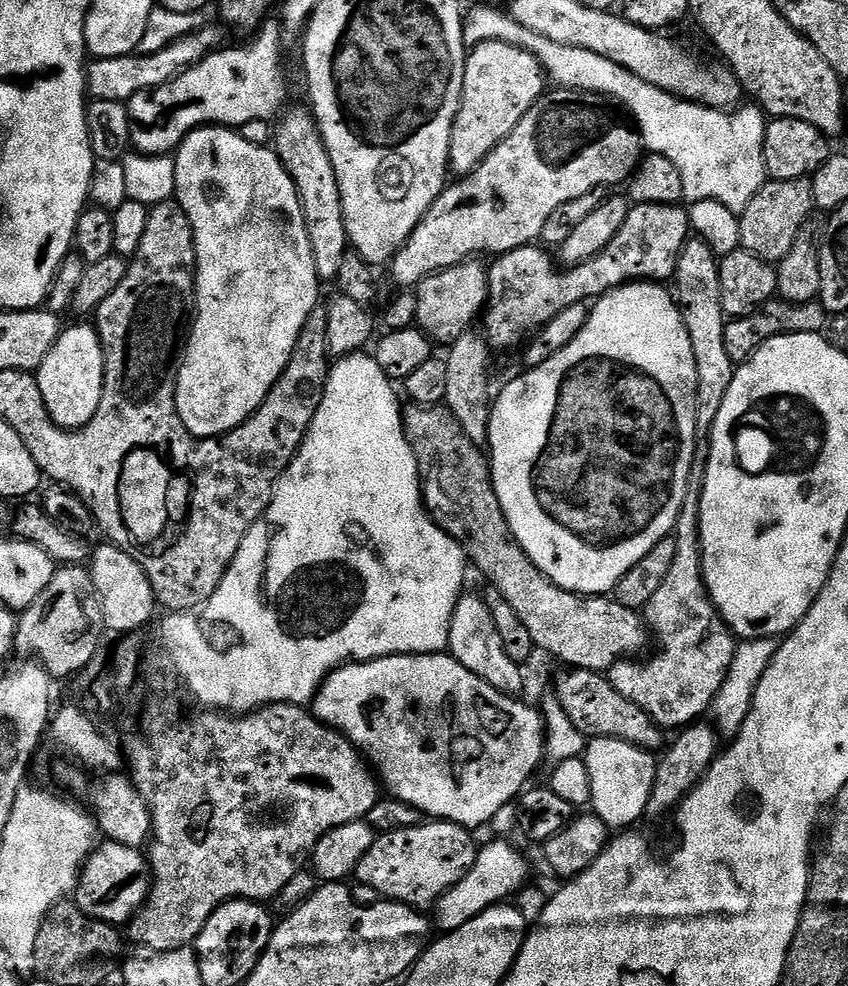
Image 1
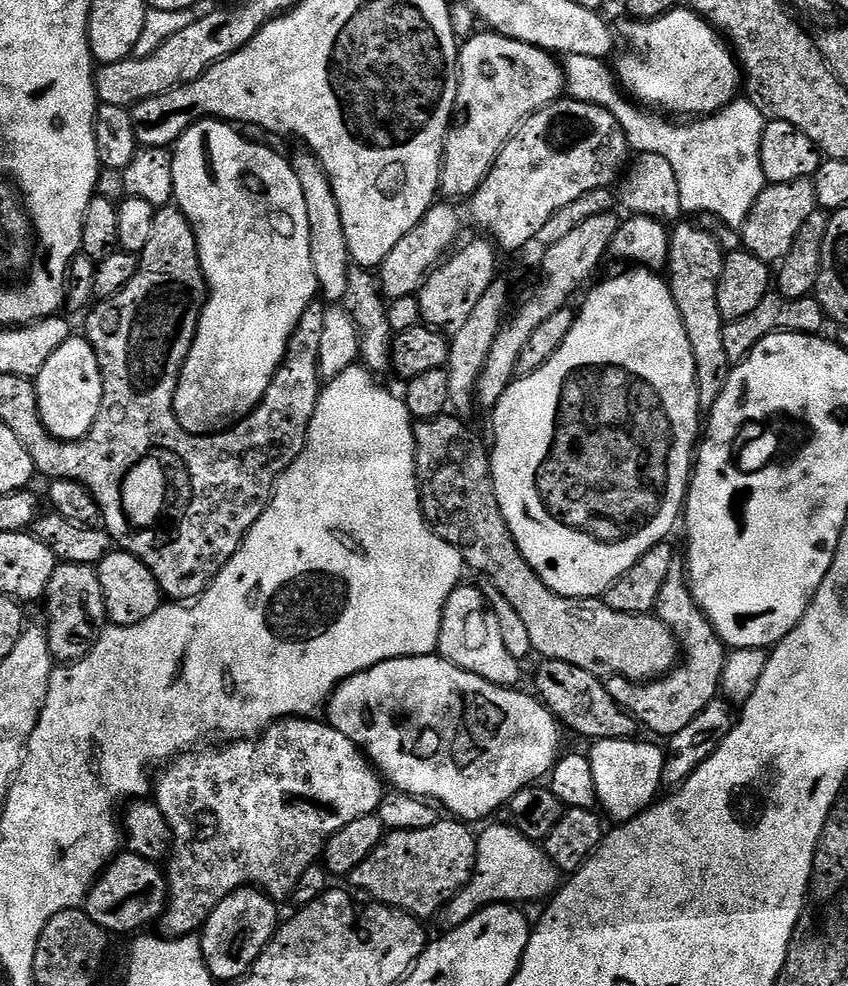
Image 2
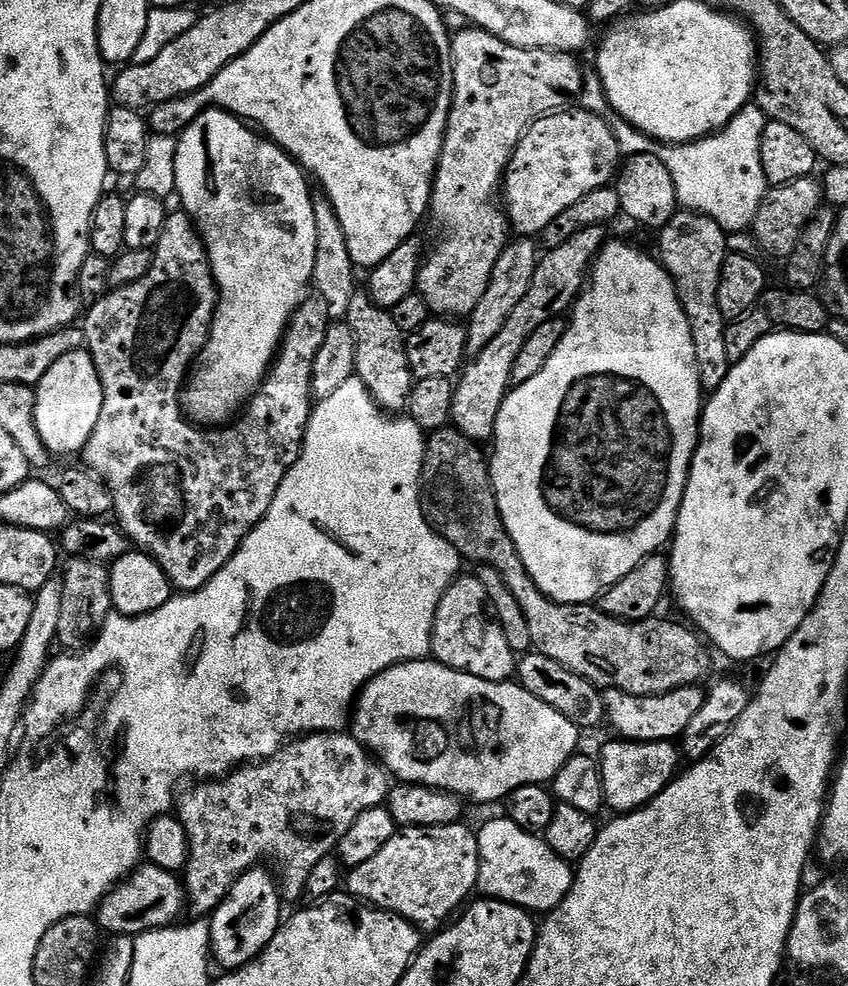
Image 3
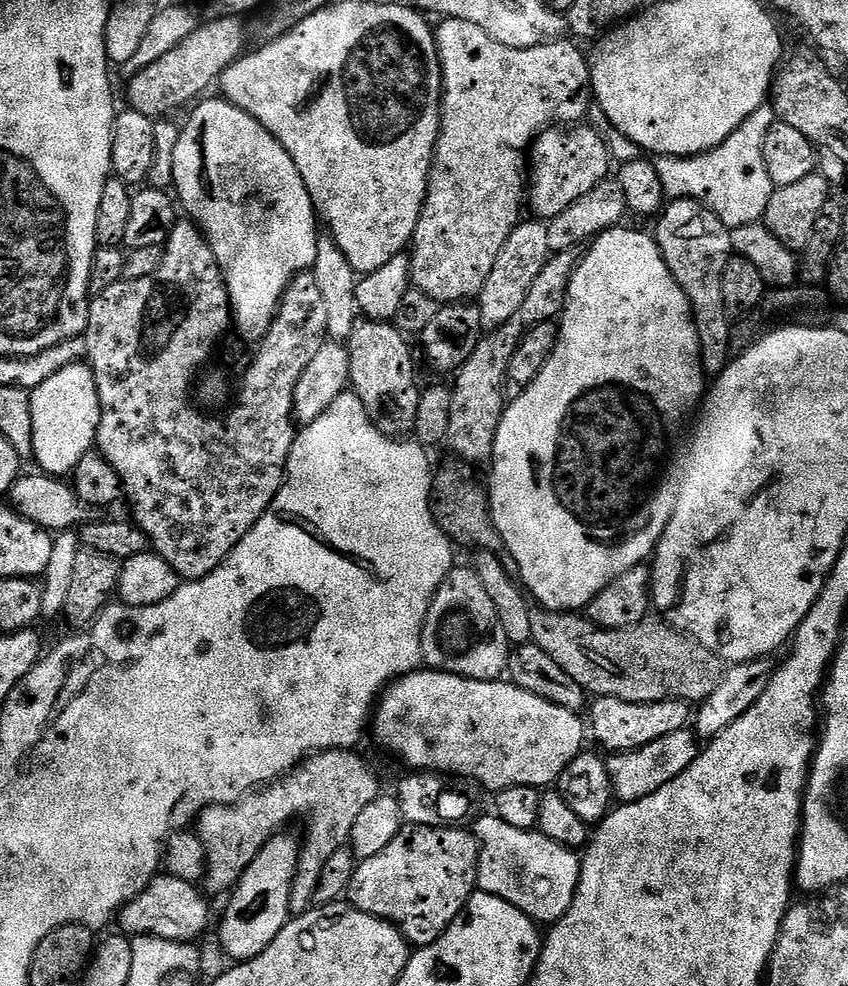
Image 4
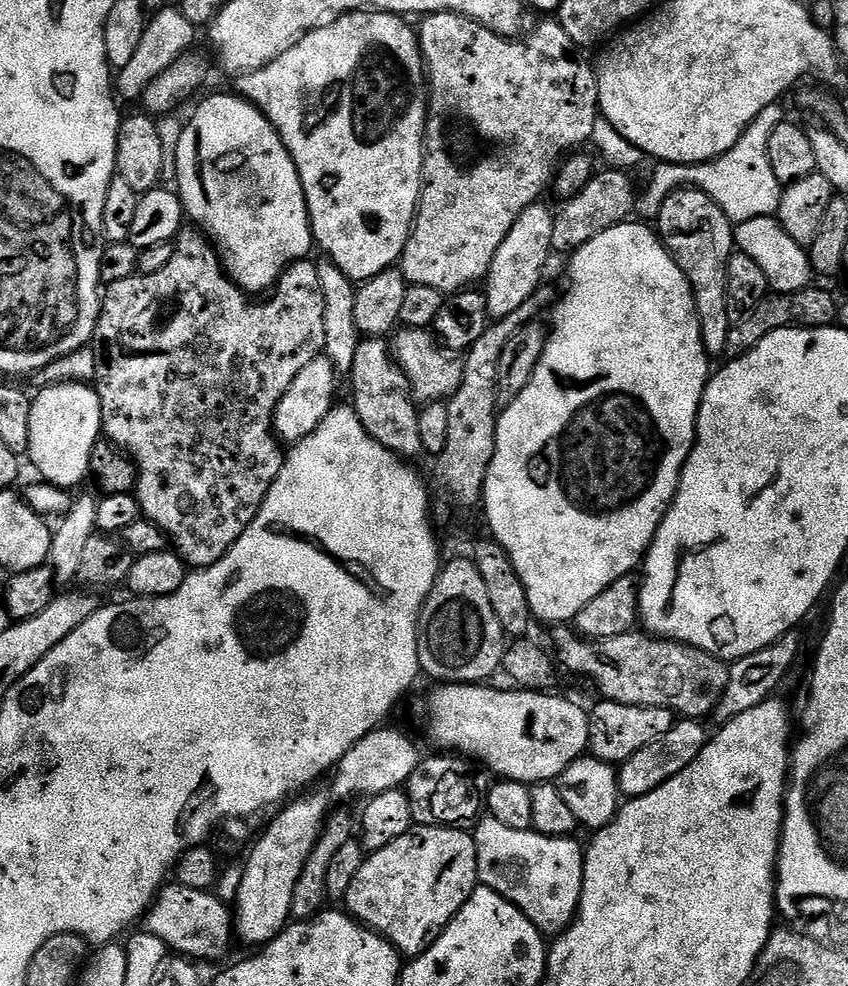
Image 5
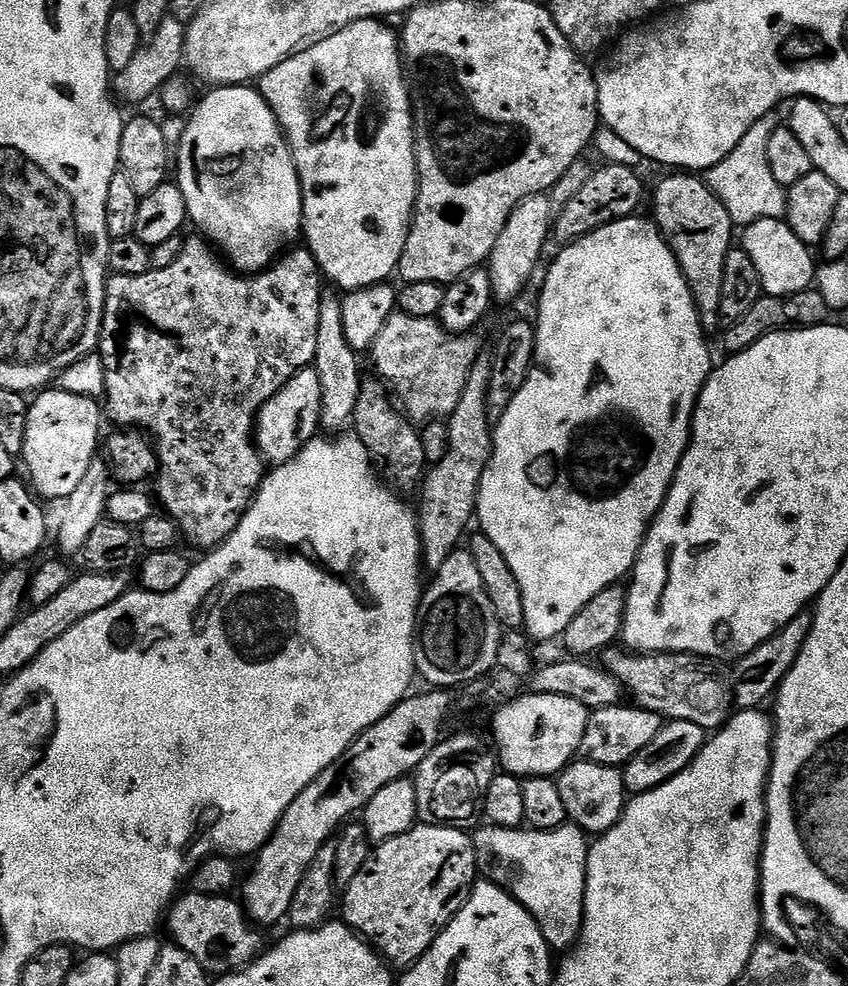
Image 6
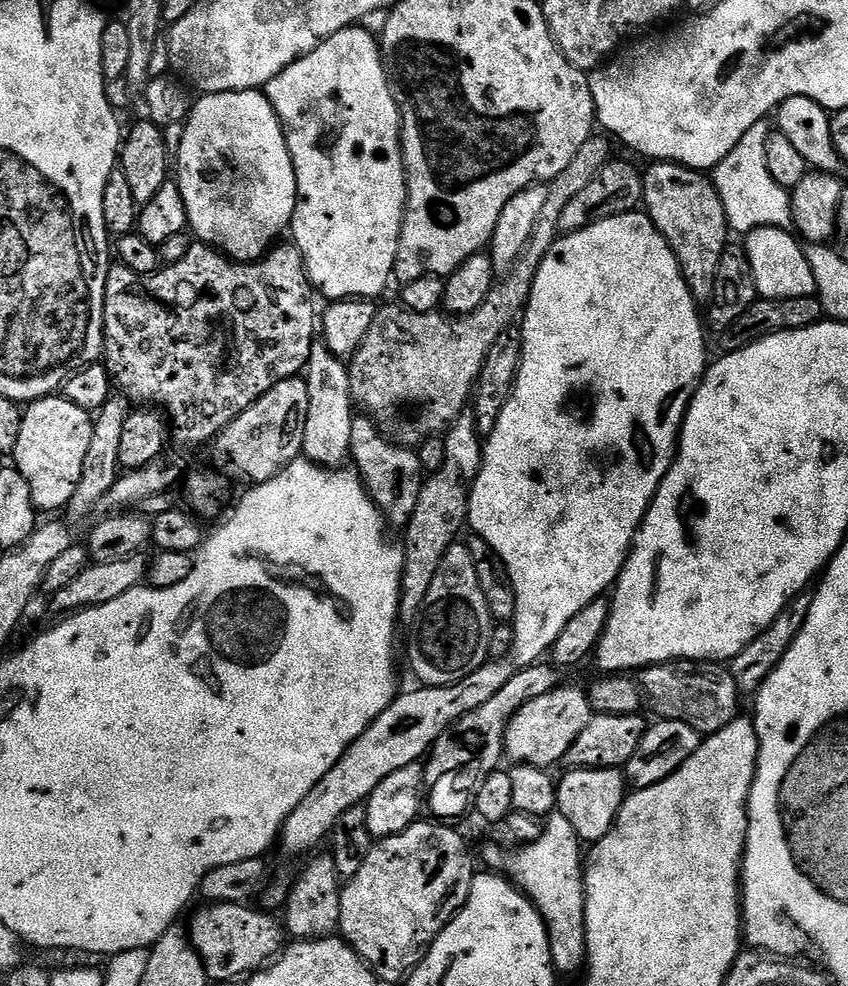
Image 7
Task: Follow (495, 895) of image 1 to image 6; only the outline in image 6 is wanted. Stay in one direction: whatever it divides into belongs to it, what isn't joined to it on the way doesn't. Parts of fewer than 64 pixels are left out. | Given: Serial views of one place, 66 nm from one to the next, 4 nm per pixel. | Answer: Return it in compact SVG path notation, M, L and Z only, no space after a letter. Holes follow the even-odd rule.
M571 822L556 828L550 834L552 860L544 860L545 833L524 826L499 828L485 823L483 827L471 833L479 875L503 888L530 913L553 953L567 953L579 938L580 925L584 923L590 847L587 835Z

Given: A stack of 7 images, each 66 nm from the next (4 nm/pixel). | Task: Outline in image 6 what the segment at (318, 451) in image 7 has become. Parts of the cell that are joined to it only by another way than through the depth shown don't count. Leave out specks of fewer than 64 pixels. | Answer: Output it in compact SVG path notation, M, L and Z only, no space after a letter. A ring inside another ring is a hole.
M325 291L320 298L320 313L318 314L318 350L314 367L318 374L318 382L322 382L322 408L320 410L320 422L326 429L340 428L336 430L344 430L349 427L352 415L354 414L354 406L360 397L360 389L362 387L362 379L360 380L360 364L358 361L358 353L350 346L350 342L346 342L346 334L342 330L342 304L341 297L335 291Z

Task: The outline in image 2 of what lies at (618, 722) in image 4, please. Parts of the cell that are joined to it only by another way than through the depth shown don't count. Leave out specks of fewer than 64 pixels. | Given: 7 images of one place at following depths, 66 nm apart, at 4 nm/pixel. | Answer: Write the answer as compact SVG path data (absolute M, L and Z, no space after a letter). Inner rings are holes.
M677 562L670 566L670 574L666 574L666 583L662 586L662 594L658 594L654 612L674 634L682 659L672 671L656 680L633 682L621 676L610 676L606 683L610 698L614 698L622 710L629 712L641 729L649 728L656 736L670 738L678 734L678 730L690 726L690 722L694 722L694 718L698 718L698 714L702 714L702 710L706 710L706 706L717 699L726 646L704 611L694 602L683 563Z

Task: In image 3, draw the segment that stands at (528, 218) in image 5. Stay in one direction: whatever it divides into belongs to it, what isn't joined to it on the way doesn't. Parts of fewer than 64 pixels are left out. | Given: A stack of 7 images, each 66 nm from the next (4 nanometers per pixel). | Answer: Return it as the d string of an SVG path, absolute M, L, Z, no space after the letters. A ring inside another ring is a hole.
M516 238L502 250L502 258L498 258L494 274L490 274L490 286L486 286L486 294L482 294L478 306L474 306L471 316L466 320L469 353L475 354L490 346L490 341L502 331L506 318L514 314L514 309L518 306L518 302L522 302L526 290L530 290L534 270L539 266L542 255L538 244L536 249L536 244L537 241L532 238Z

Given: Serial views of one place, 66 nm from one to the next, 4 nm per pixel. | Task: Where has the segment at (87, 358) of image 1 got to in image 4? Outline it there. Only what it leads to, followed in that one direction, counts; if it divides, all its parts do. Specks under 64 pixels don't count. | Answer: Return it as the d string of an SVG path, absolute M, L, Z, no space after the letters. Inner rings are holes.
M81 362L66 366L66 370L58 370L46 378L37 388L31 389L32 401L32 456L40 463L38 466L41 473L52 477L67 477L82 462L87 452L93 451L96 443L96 431L100 425L100 399L96 389L96 373L87 363Z

